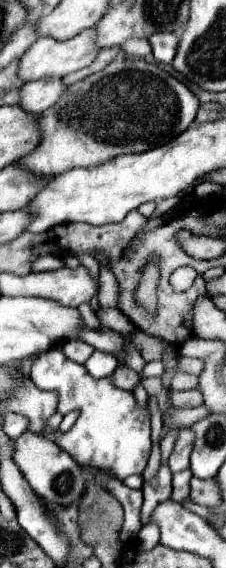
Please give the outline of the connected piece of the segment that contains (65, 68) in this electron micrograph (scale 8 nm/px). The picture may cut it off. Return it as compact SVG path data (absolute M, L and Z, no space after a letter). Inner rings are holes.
M88 28L84 32L80 32L76 38L70 38L70 40L54 40L54 38L38 38L28 52L22 54L22 60L20 60L20 78L24 78L26 82L30 80L40 80L40 78L46 78L46 76L66 76L66 74L72 74L80 68L86 68L94 62L96 54L102 50L102 46L96 46L96 30L94 28Z

